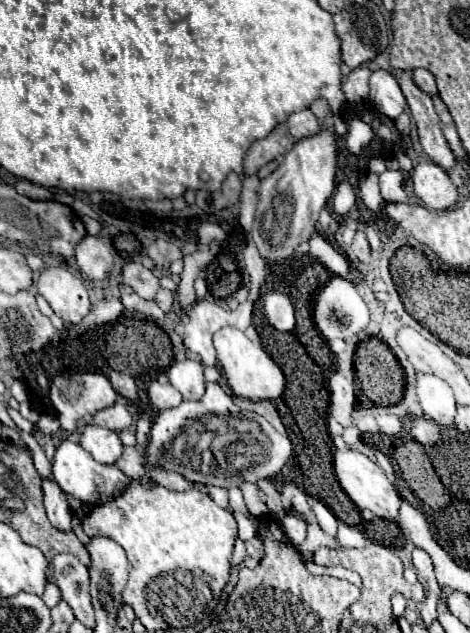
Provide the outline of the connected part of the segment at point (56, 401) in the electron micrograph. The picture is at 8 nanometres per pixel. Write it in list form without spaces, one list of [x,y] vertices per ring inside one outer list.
[[[64,374],[64,376],[56,376],[50,388],[50,400],[54,404],[54,408],[58,410],[58,418],[60,418],[60,426],[66,432],[76,432],[80,430],[80,426],[90,424],[92,416],[108,406],[112,406],[116,402],[118,394],[112,388],[110,380],[102,374]]]

